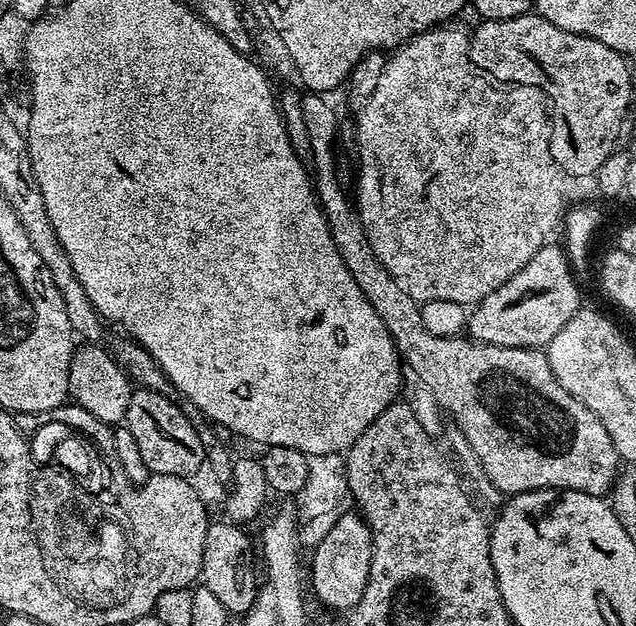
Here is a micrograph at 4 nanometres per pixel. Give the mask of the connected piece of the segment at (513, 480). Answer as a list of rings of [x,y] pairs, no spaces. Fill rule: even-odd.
[[[312,92],[306,93],[302,97],[302,112],[303,120],[306,121],[307,134],[311,140],[311,152],[313,160],[311,163],[311,181],[314,190],[317,191],[317,200],[321,207],[321,211],[325,213],[325,219],[329,225],[331,232],[331,240],[335,240],[335,248],[339,252],[339,256],[343,260],[343,264],[347,264],[347,272],[355,280],[355,284],[359,284],[359,292],[363,292],[363,296],[367,296],[367,300],[371,304],[371,308],[375,308],[375,312],[379,316],[379,320],[383,320],[383,324],[387,328],[387,332],[393,338],[394,344],[397,345],[397,352],[401,355],[402,363],[406,367],[413,369],[413,374],[429,389],[429,394],[457,421],[457,426],[461,429],[461,434],[465,437],[465,442],[469,445],[471,453],[477,457],[477,462],[481,465],[481,470],[485,473],[485,478],[497,490],[502,490],[505,496],[515,494],[525,494],[528,490],[577,490],[583,494],[594,494],[596,496],[605,496],[612,491],[613,483],[617,481],[619,473],[619,455],[615,444],[611,440],[611,436],[607,436],[607,428],[603,428],[603,420],[599,420],[599,416],[595,416],[595,412],[591,412],[591,408],[587,408],[579,400],[575,400],[575,396],[571,396],[571,392],[567,392],[567,388],[563,388],[559,384],[559,380],[555,380],[555,372],[551,372],[551,364],[549,363],[548,353],[542,352],[540,349],[528,350],[527,348],[503,348],[502,346],[488,346],[484,342],[474,342],[465,336],[456,338],[440,338],[431,332],[427,332],[427,328],[423,324],[423,316],[421,315],[421,306],[411,296],[407,296],[407,292],[403,292],[403,288],[399,288],[399,284],[395,280],[395,276],[391,276],[391,272],[387,272],[387,268],[383,268],[383,264],[379,260],[379,256],[375,256],[375,252],[369,247],[367,240],[367,232],[361,223],[361,215],[357,213],[354,203],[351,201],[351,190],[345,187],[345,182],[341,179],[341,174],[337,171],[337,114],[331,107],[325,103],[326,99],[322,95]]]

